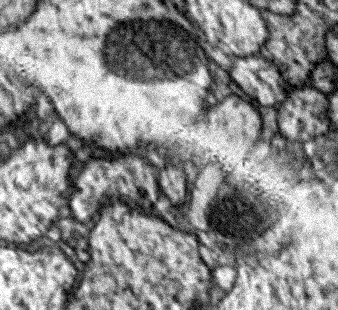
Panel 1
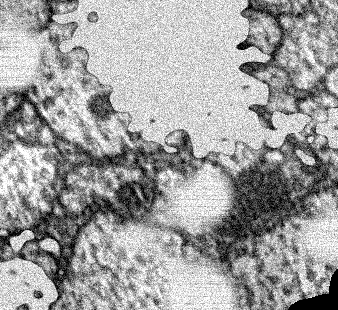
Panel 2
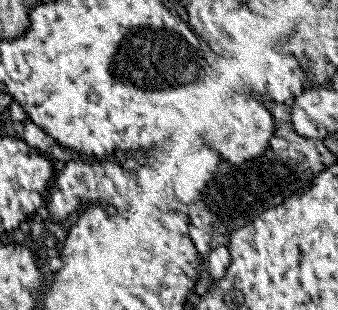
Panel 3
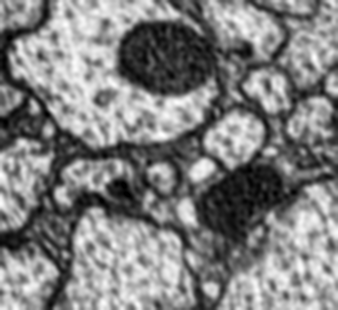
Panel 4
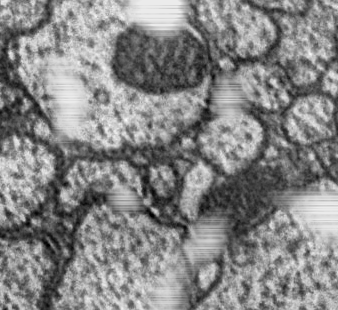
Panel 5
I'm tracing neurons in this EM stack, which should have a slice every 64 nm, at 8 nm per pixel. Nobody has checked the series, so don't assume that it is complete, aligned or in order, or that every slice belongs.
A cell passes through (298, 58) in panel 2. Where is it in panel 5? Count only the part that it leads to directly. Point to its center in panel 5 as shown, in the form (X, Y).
(307, 44)

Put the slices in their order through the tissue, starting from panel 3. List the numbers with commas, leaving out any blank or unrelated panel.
3, 5, 1, 4, 2

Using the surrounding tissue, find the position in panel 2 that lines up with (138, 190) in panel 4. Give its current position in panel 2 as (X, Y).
(146, 196)

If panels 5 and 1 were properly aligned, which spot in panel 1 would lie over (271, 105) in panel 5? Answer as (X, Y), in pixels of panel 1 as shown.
(265, 98)

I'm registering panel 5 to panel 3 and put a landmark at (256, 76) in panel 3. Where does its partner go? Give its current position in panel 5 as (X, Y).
(246, 87)

